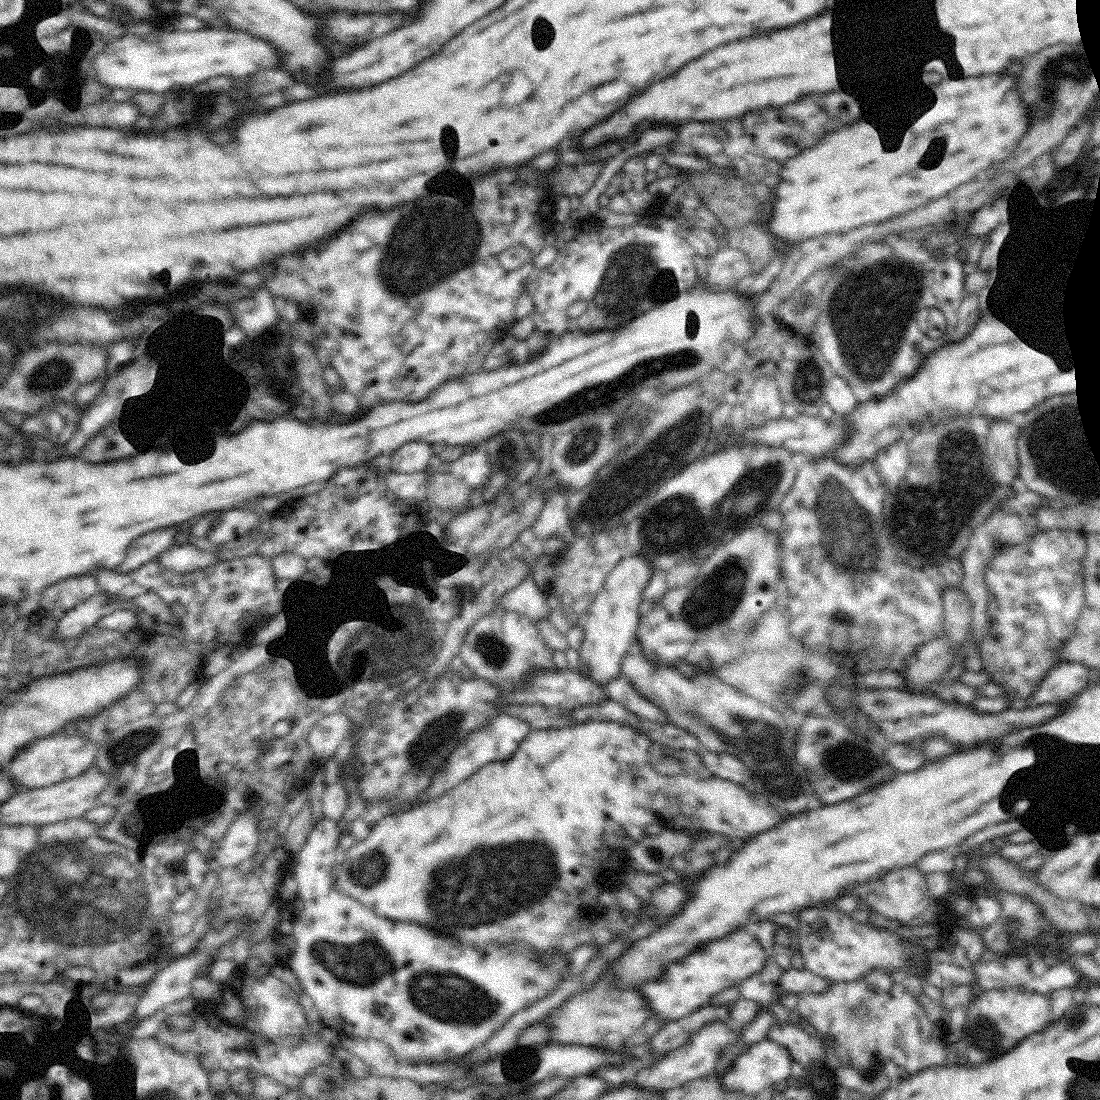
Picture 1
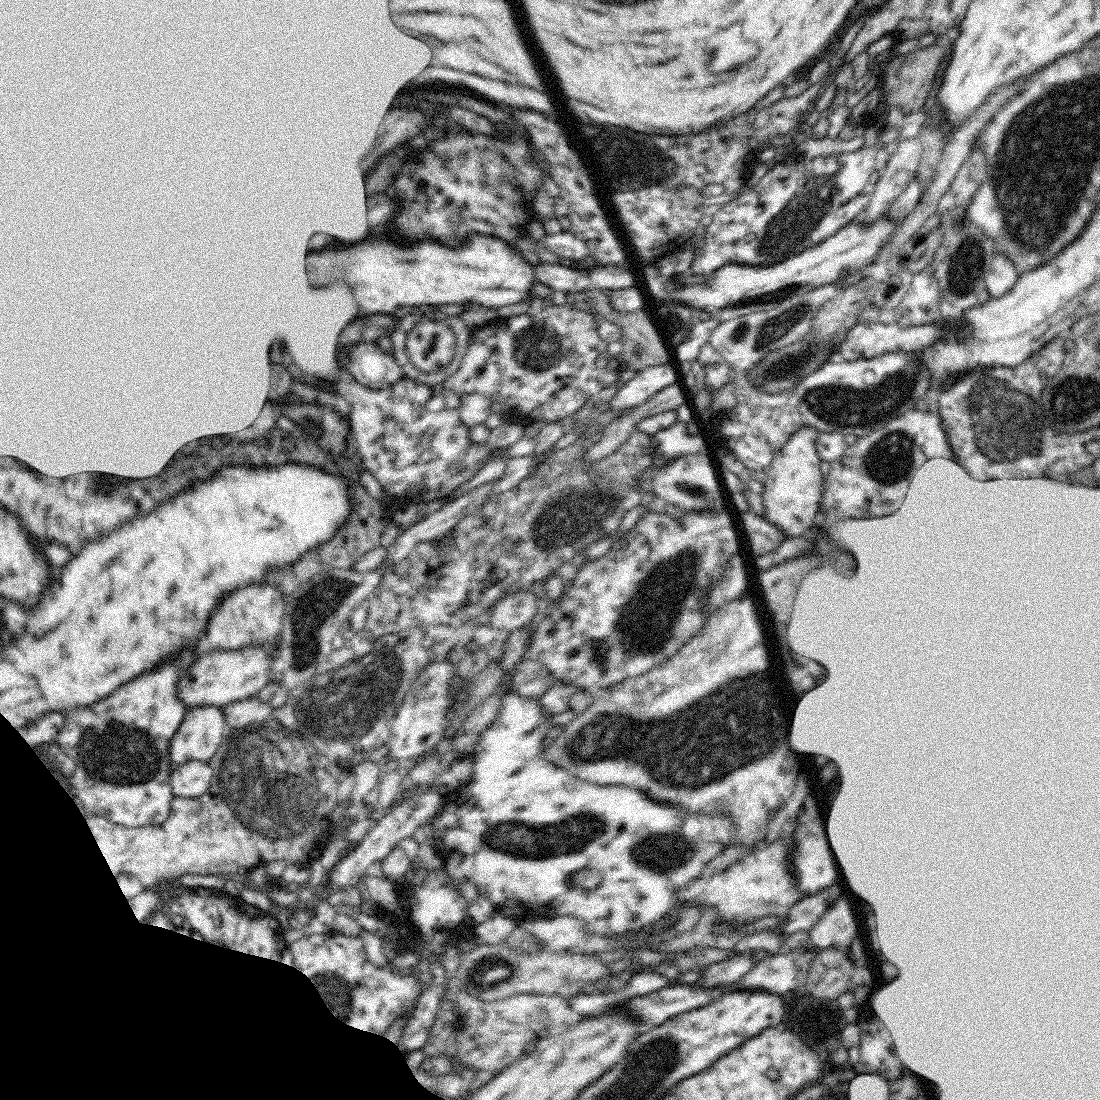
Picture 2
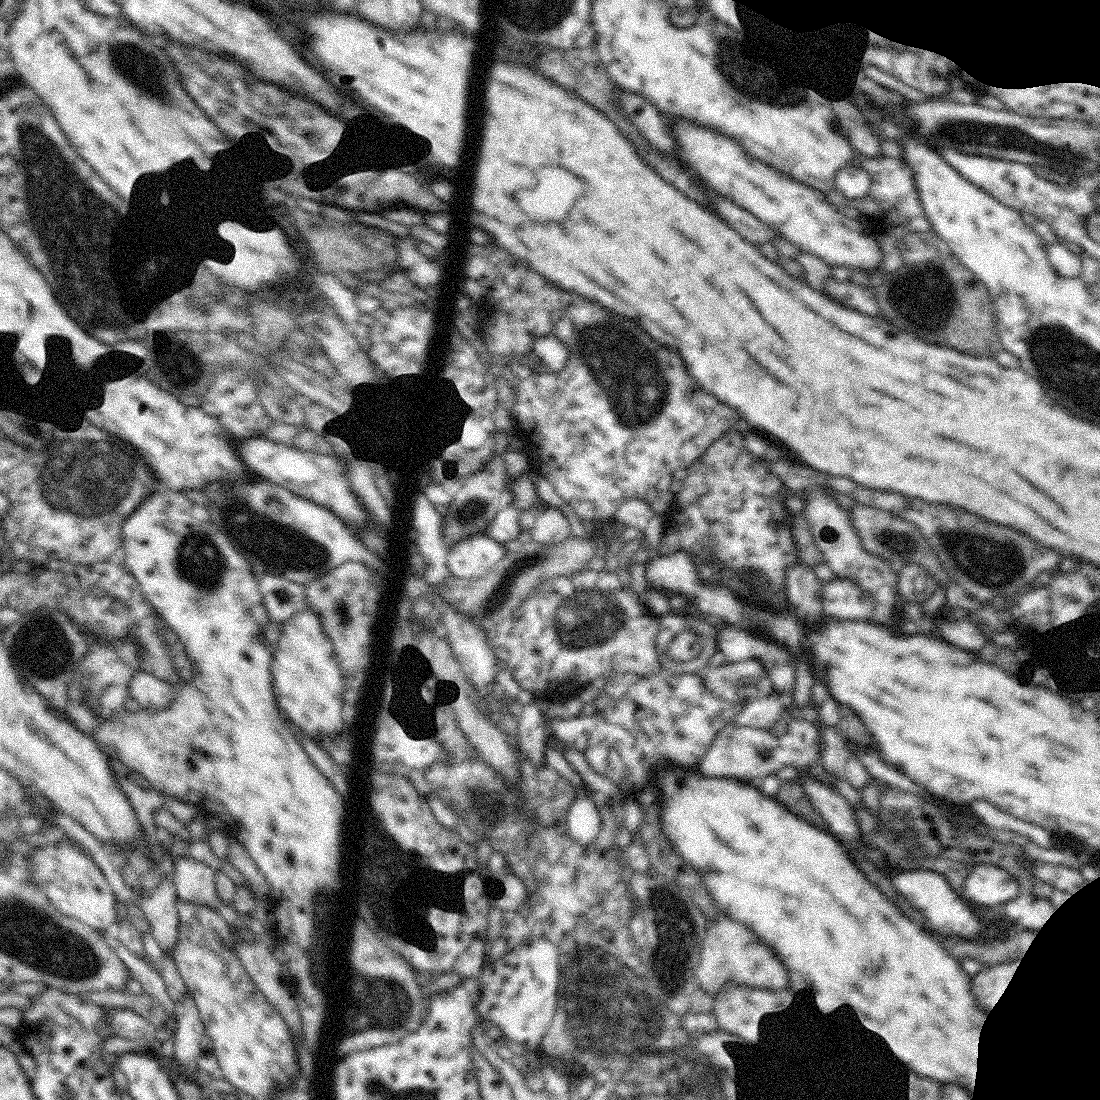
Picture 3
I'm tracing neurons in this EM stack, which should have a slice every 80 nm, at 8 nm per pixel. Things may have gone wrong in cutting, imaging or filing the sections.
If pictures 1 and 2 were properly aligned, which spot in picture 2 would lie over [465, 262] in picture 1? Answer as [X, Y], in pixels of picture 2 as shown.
[657, 184]

